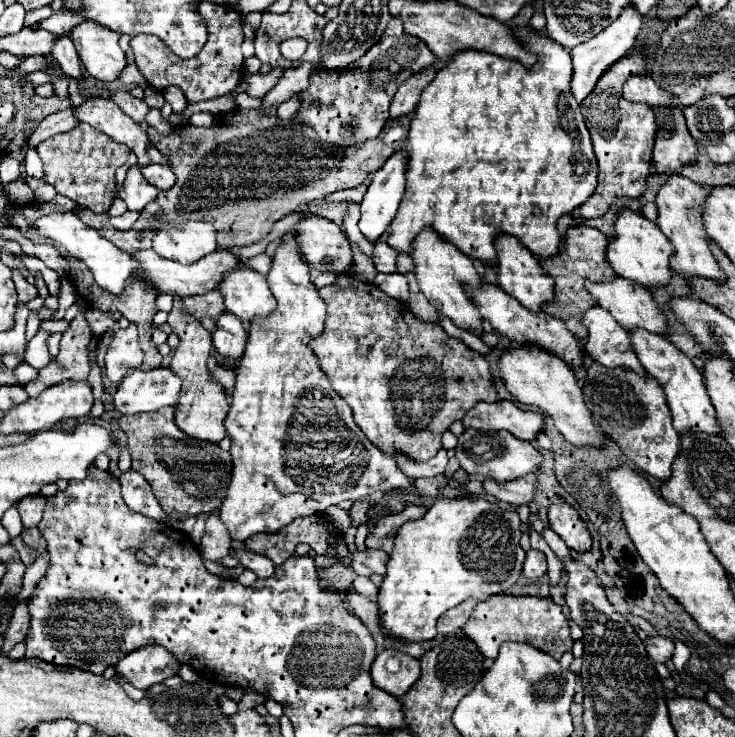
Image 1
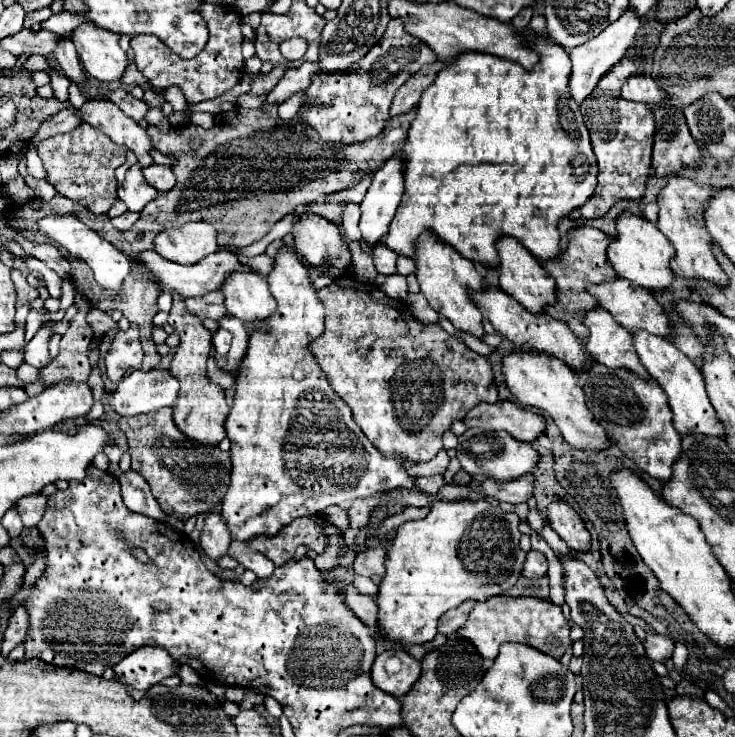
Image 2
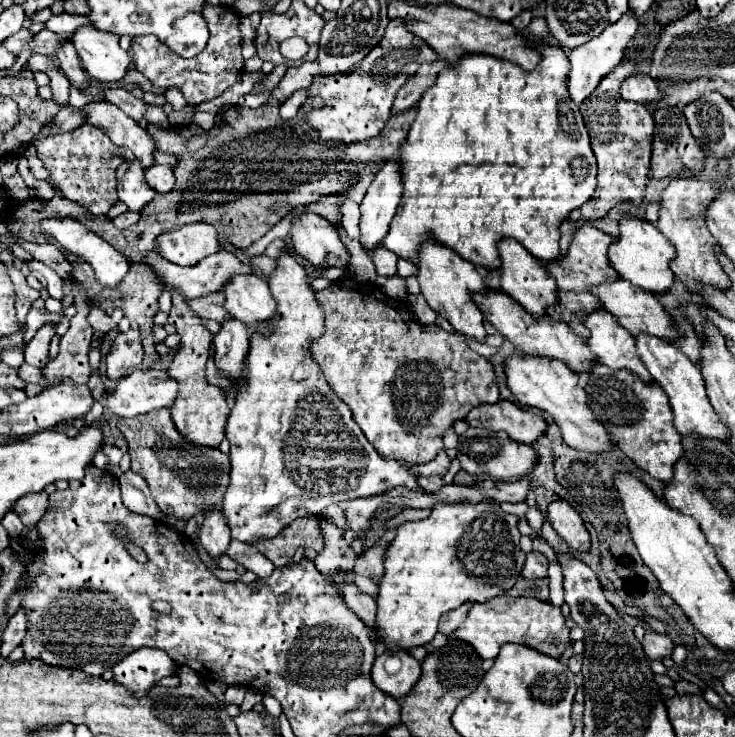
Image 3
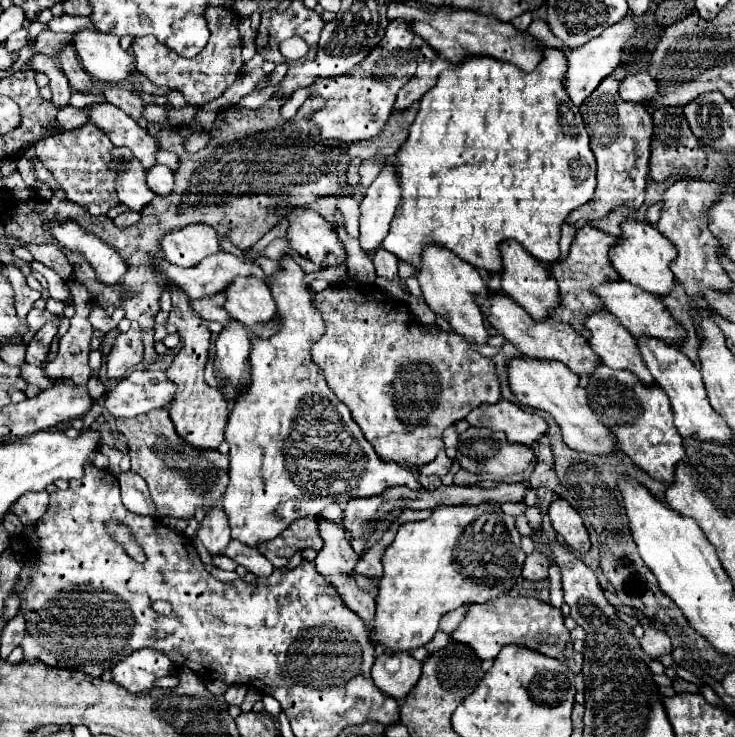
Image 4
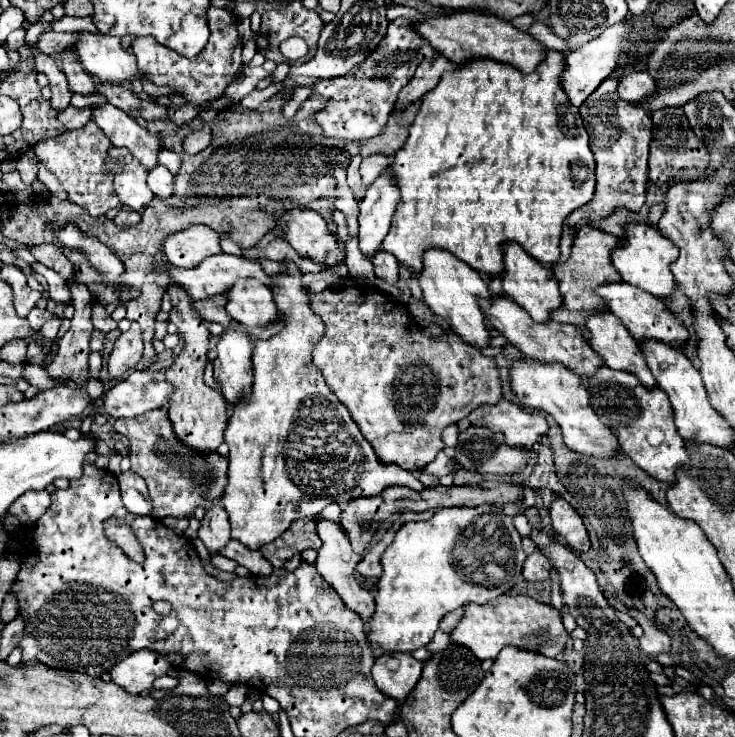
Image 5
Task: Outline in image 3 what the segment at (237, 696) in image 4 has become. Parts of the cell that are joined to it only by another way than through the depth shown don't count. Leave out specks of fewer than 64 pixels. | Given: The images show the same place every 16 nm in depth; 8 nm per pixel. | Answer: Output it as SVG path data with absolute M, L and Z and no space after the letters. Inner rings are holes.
M228 686L224 696L227 703L240 706L244 700L247 689L244 686Z

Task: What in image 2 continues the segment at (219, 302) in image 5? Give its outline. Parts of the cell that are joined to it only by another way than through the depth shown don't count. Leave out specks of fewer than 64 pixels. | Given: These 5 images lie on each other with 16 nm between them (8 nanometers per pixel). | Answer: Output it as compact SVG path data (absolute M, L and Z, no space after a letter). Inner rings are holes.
M220 290L208 292L208 296L196 296L196 298L184 298L184 306L188 312L192 312L198 318L212 318L220 320L226 314L224 308L224 296Z

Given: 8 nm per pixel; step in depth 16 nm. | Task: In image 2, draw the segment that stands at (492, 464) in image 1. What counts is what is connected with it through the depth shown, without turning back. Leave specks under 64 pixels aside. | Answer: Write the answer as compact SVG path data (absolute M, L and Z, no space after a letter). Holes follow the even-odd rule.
M468 428L458 438L456 458L460 460L460 466L468 474L472 474L472 476L476 474L476 476L484 476L484 478L494 478L498 482L516 480L520 476L526 476L526 474L534 472L536 466L542 460L542 456L532 448L532 444L520 442L520 440L512 438L504 430L500 430L500 432L486 432L486 430L474 430L474 428Z

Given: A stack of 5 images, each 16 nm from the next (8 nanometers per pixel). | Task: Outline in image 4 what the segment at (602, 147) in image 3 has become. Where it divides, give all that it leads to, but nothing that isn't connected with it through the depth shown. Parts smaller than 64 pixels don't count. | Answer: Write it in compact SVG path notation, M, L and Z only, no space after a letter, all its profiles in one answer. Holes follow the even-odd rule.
M618 64L612 76L606 76L598 84L596 92L592 92L588 100L584 100L584 104L580 106L580 114L590 134L590 148L598 162L598 186L594 198L582 208L578 208L580 220L600 220L618 204L640 208L644 202L644 188L648 180L648 156L652 142L652 114L646 110L644 104L624 102L618 94L620 82L634 72L634 64Z

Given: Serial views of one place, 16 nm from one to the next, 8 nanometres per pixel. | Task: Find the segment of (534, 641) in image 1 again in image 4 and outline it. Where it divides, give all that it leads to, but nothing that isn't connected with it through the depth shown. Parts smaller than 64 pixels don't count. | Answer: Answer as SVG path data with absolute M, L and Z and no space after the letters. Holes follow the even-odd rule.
M502 594L488 604L470 604L464 622L454 630L452 638L468 644L482 660L496 658L498 650L504 644L520 644L540 654L560 658L570 642L570 632L564 626L564 616L560 608L554 608L552 604L540 602L536 598L512 598L508 594Z

